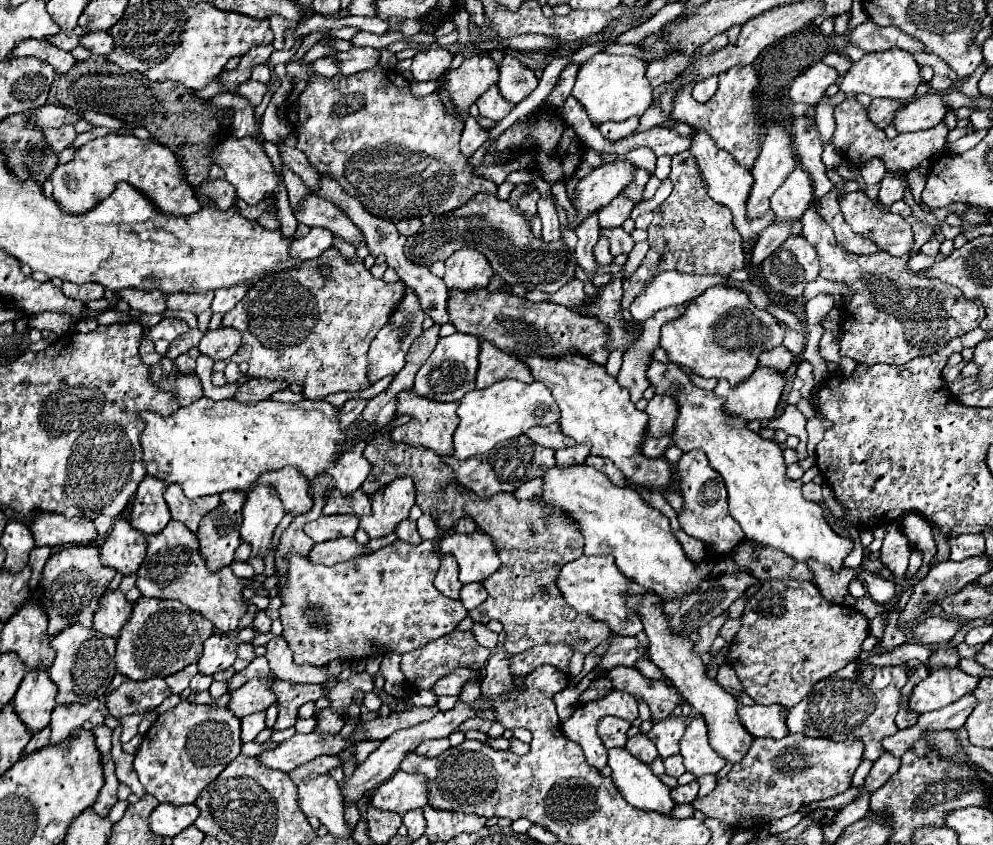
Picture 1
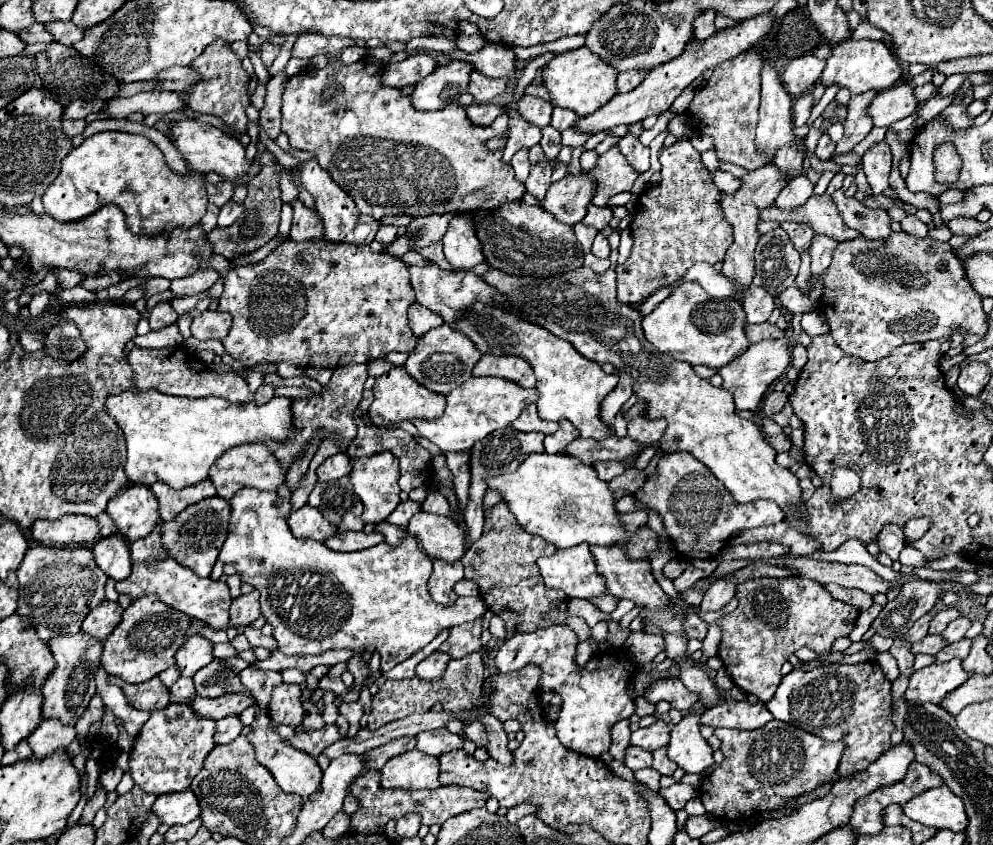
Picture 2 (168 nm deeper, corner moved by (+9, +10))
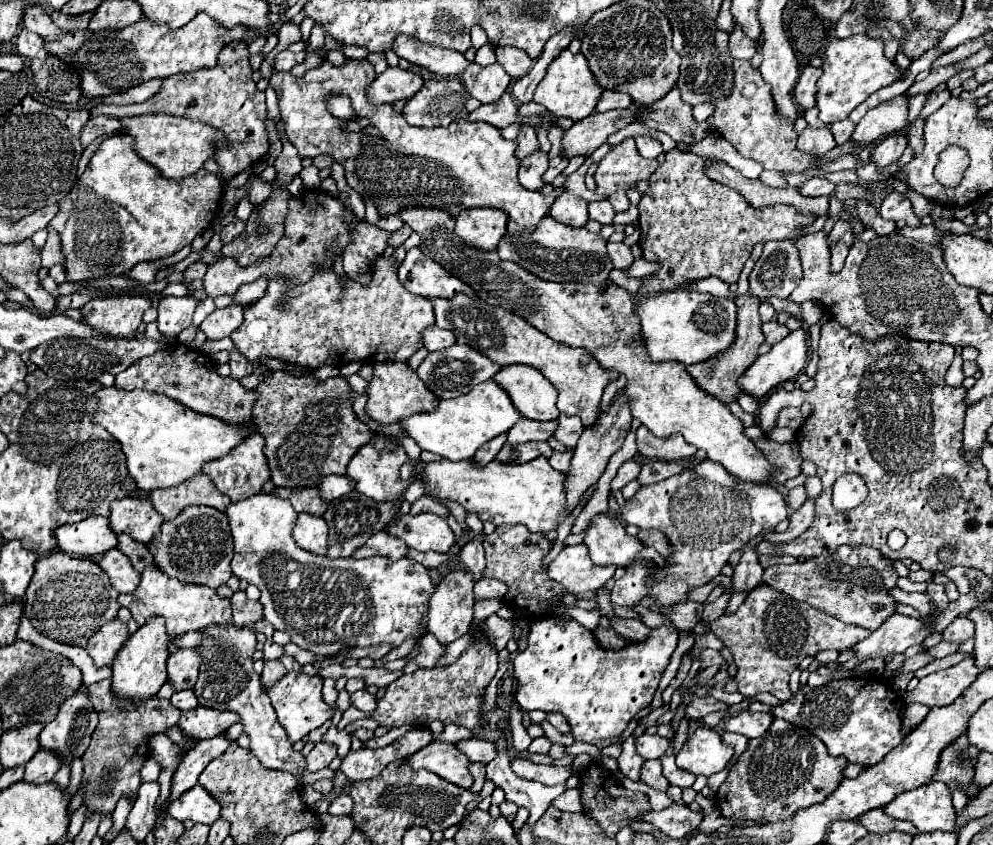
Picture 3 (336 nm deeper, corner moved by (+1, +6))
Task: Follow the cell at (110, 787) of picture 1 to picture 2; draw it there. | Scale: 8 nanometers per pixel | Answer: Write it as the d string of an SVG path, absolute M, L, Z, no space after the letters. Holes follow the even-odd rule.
M95 792L95 796L85 804L85 810L83 810L83 816L81 816L79 824L91 824L95 812L99 808L103 808L103 804L105 804L105 792Z

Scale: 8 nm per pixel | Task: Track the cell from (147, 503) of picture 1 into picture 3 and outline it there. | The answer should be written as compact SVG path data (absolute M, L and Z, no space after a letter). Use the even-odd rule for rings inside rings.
M127 496L111 502L109 522L115 532L125 532L133 540L149 544L159 534L165 520L155 512L155 506L149 498Z

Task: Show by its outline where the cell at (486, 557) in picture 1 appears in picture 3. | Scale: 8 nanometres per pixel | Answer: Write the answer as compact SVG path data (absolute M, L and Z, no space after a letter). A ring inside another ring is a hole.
M419 514L419 516L403 516L401 520L393 520L385 528L389 534L407 542L407 546L421 552L449 552L455 544L455 534L449 524L435 514Z

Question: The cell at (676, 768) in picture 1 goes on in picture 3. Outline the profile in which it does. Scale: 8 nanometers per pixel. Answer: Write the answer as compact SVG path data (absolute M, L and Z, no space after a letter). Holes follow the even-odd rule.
M665 754L665 756L661 758L661 764L663 764L663 776L669 780L669 784L679 786L679 788L689 788L689 786L693 786L695 776L693 776L691 772L681 770L681 768L675 764L675 754Z

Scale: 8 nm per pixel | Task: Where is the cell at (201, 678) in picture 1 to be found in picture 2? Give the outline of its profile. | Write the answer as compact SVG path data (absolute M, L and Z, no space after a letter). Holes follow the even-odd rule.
M179 678L171 688L171 694L173 694L173 698L175 700L179 700L179 702L185 702L185 700L189 700L189 698L193 698L195 696L195 686L193 686L193 678Z

